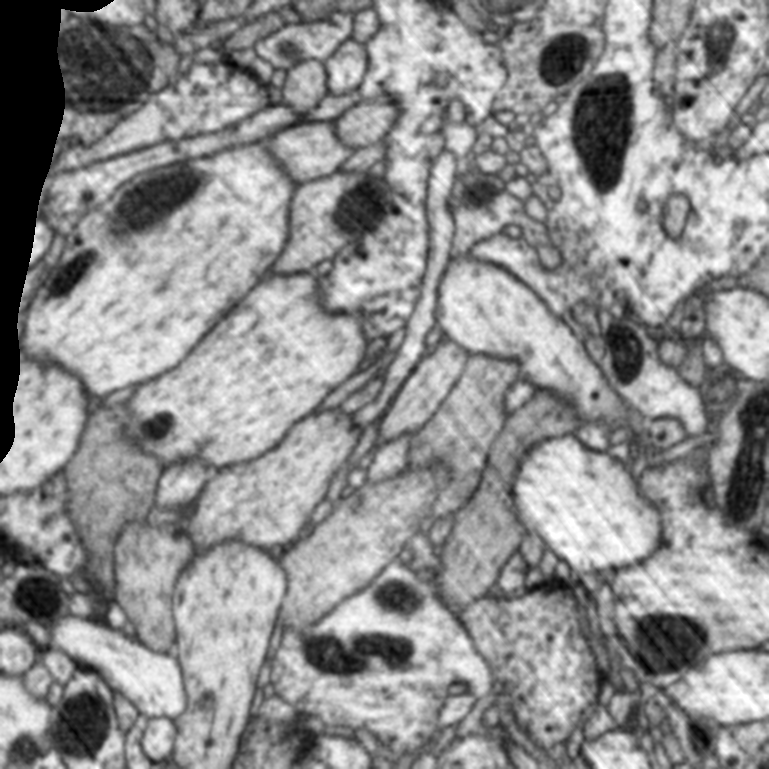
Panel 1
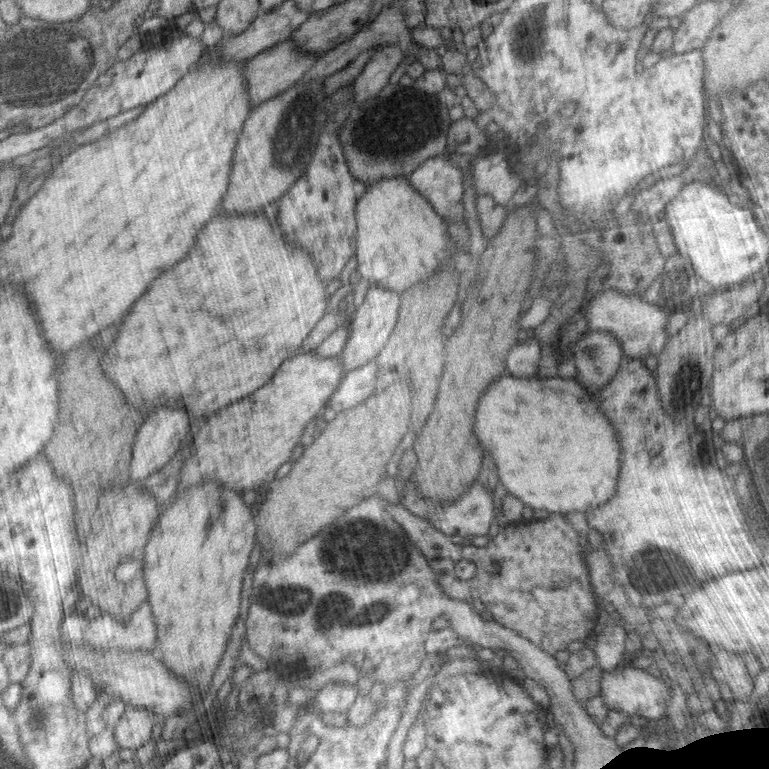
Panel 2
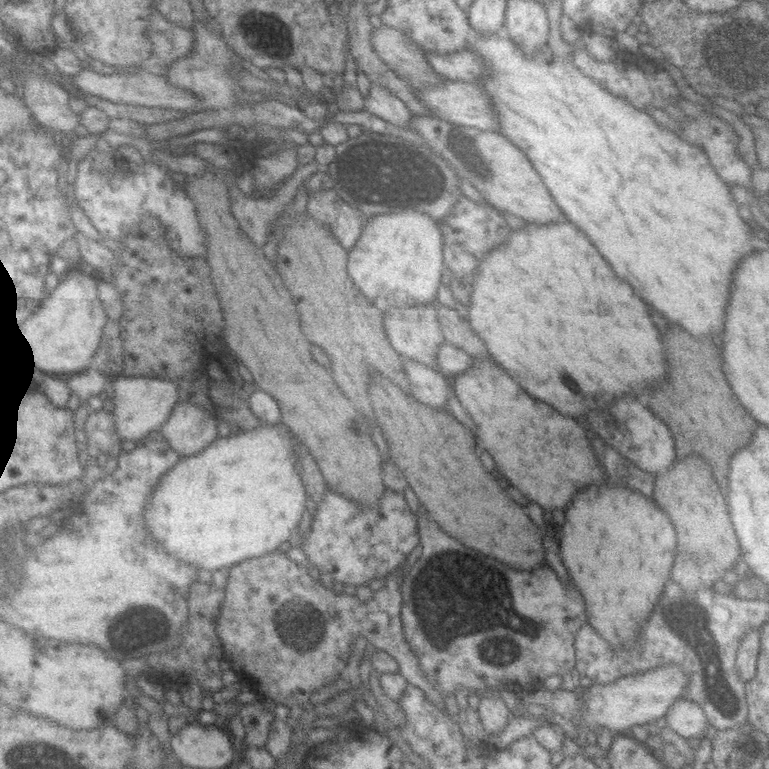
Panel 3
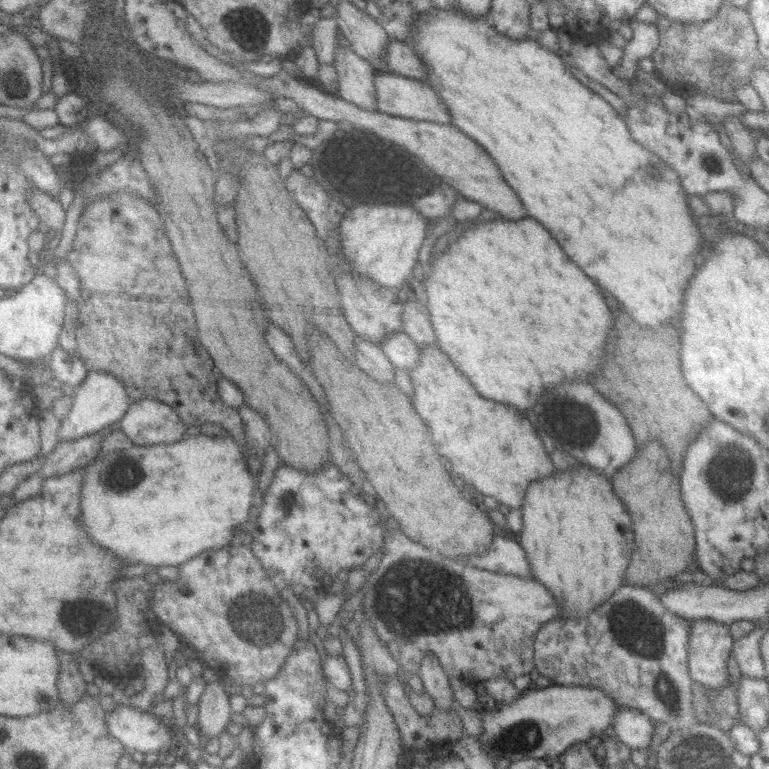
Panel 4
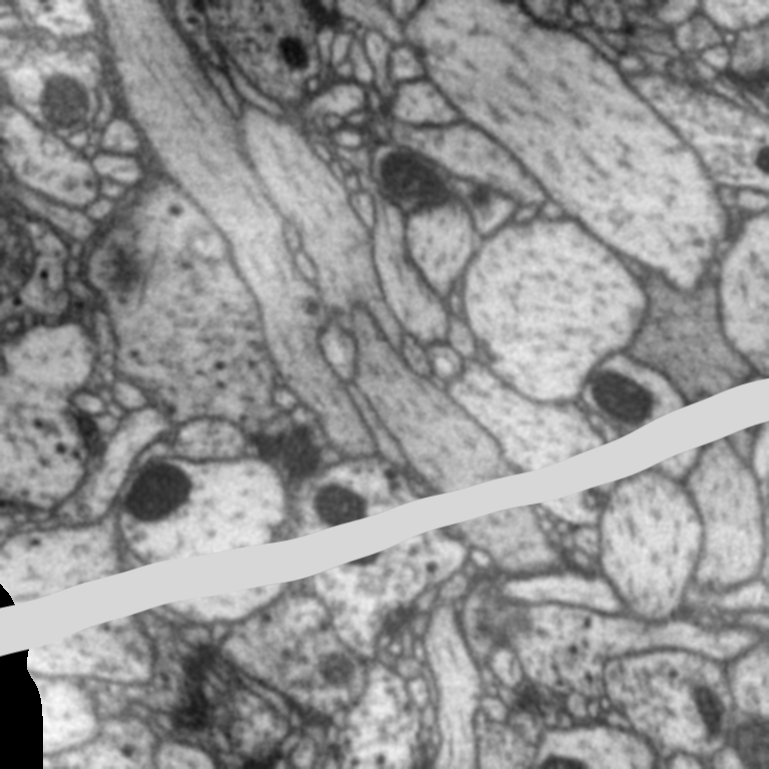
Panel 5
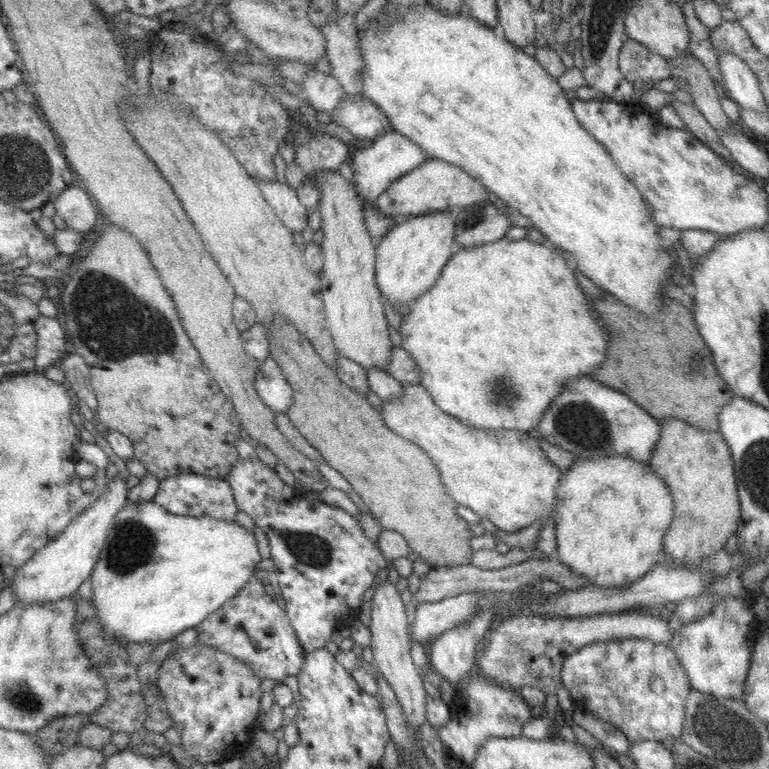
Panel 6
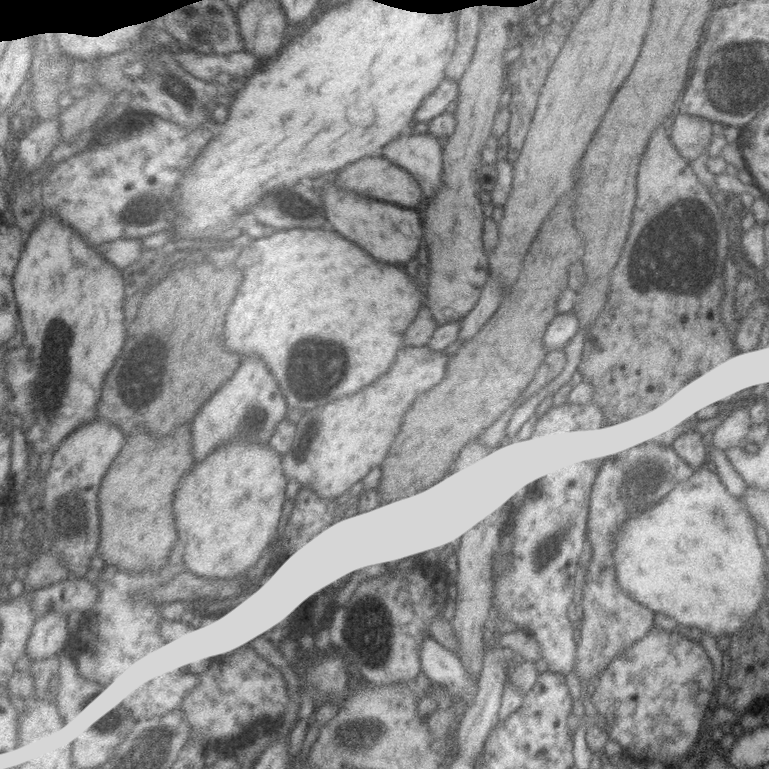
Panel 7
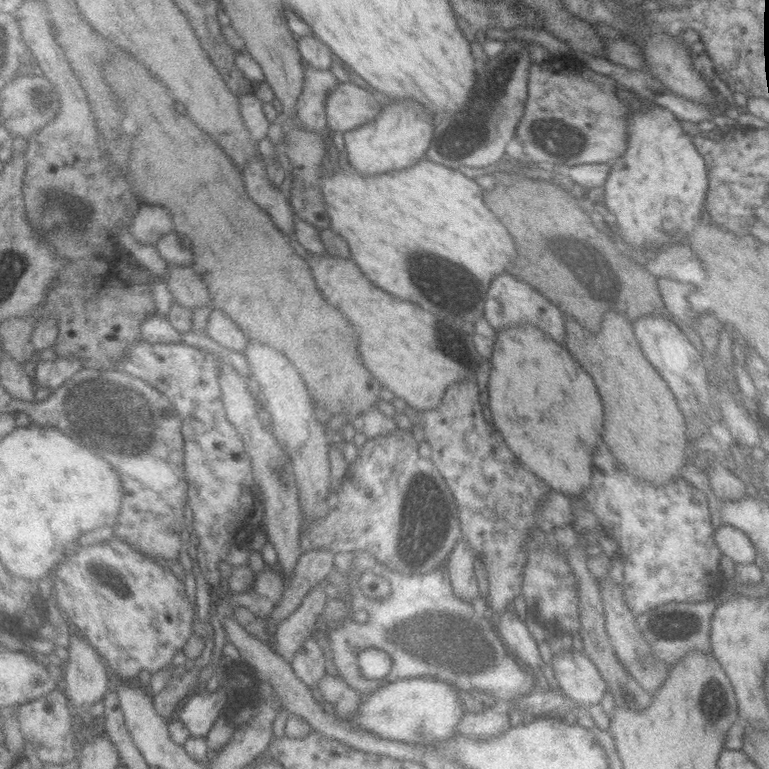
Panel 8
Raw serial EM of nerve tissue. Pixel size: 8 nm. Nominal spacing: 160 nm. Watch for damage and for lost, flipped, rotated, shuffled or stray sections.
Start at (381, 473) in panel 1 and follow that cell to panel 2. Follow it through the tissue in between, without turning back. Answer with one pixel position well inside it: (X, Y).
(356, 387)

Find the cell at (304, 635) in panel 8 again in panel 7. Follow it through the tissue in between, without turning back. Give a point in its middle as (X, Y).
(442, 667)

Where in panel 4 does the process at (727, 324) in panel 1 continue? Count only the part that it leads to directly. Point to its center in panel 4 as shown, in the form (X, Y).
(28, 326)

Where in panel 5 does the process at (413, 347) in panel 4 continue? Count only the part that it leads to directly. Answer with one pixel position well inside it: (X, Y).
(446, 364)

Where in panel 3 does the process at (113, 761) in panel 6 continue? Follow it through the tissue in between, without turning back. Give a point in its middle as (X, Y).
(204, 748)

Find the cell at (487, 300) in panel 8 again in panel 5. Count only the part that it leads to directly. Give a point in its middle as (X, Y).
(637, 400)

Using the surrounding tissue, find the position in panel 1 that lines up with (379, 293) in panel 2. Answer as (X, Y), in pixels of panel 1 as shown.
(450, 340)

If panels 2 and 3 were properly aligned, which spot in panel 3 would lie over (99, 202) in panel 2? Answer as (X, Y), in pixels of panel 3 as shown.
(681, 211)

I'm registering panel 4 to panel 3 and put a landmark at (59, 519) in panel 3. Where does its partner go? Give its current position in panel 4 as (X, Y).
(19, 502)

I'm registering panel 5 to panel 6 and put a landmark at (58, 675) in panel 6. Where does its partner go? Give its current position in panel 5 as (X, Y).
(90, 635)

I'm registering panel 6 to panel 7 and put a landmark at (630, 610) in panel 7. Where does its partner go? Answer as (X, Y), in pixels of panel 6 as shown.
(226, 609)

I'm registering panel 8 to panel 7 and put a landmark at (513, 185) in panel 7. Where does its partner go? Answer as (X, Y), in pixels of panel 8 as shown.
(238, 107)

